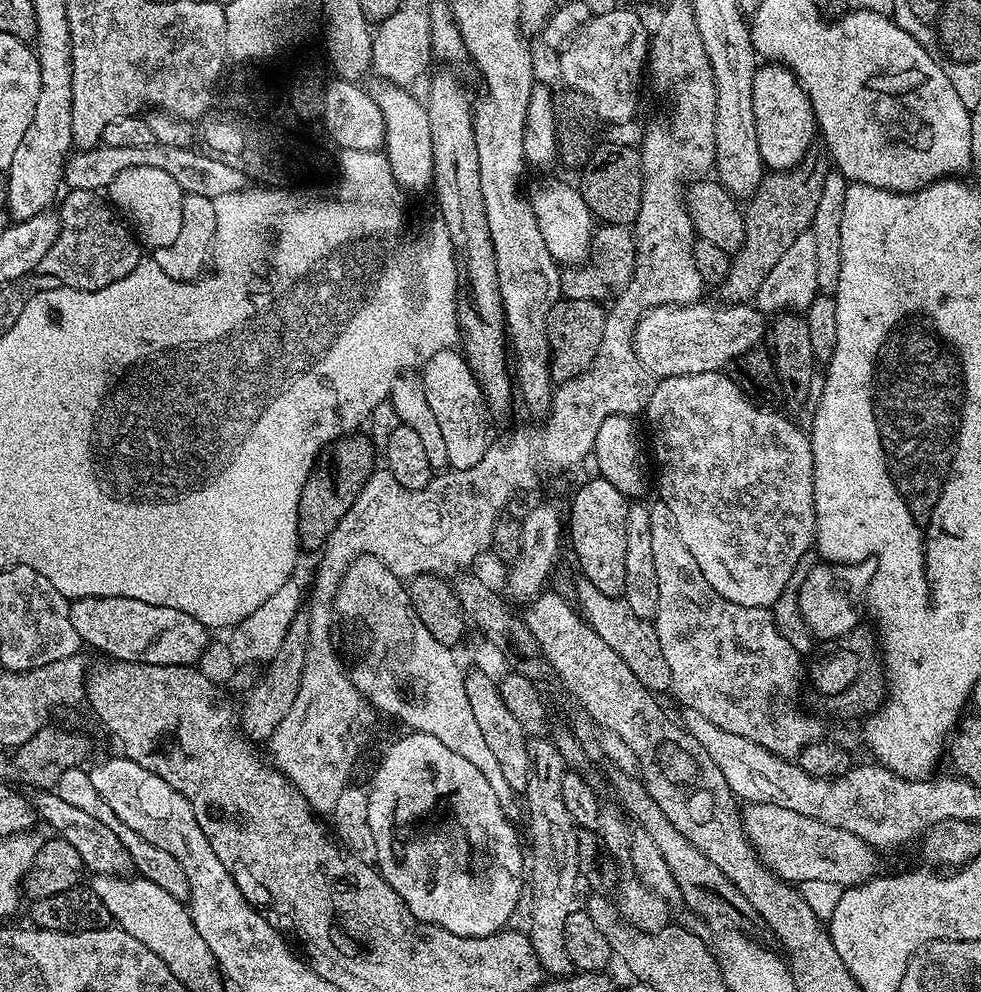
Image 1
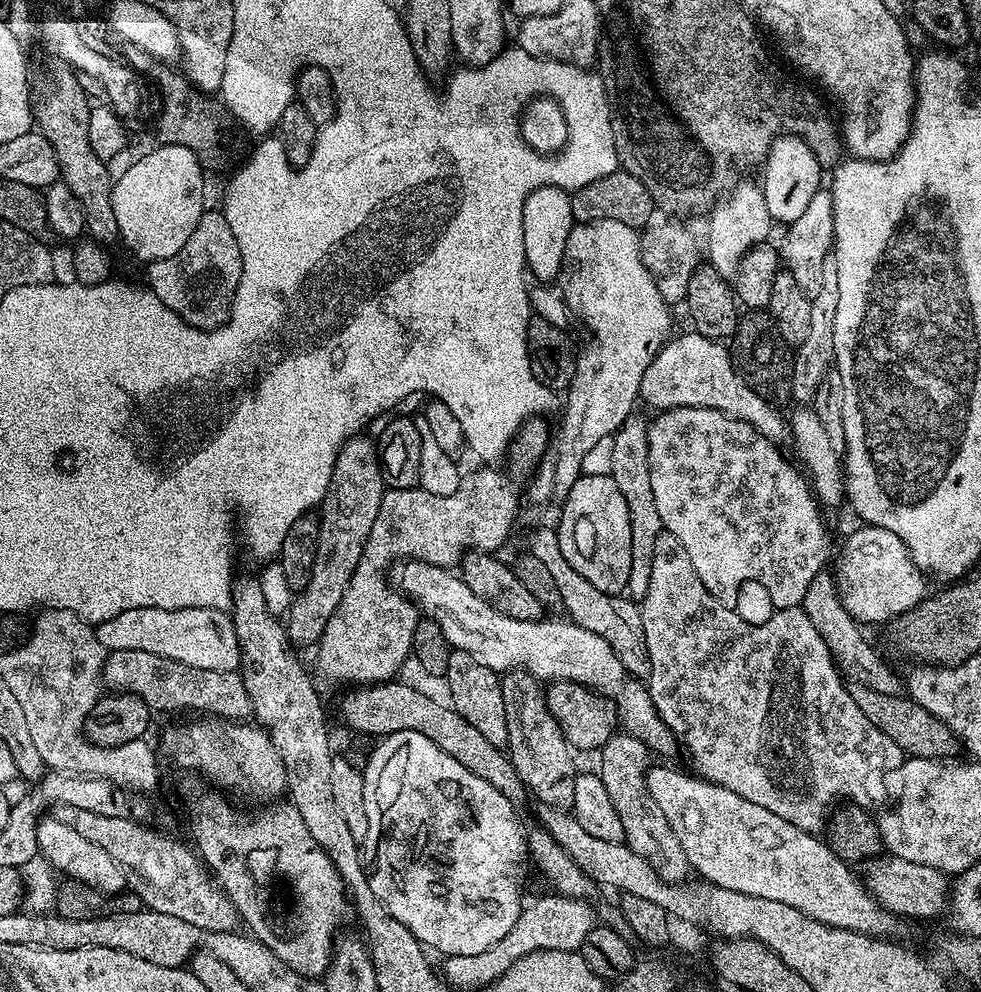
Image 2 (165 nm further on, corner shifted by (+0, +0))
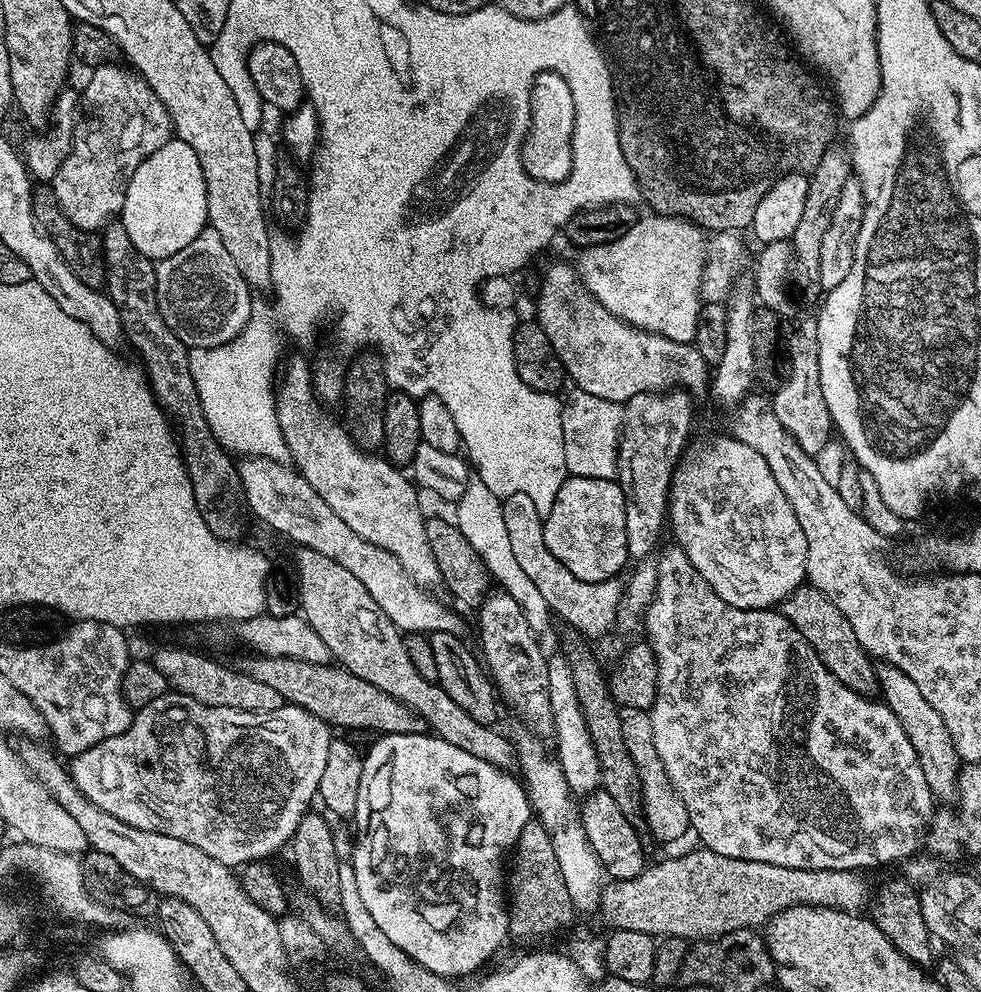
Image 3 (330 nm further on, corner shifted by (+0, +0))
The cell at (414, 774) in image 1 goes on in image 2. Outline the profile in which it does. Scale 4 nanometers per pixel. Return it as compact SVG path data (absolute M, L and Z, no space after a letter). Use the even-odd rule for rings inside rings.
M402 730L390 734L387 738L381 739L380 744L372 752L372 757L368 760L368 765L363 765L364 785L366 786L366 818L368 819L368 840L376 843L376 849L372 852L372 864L370 860L370 875L368 881L374 890L376 897L414 934L414 938L420 941L425 949L440 952L444 956L461 956L462 954L482 954L498 938L503 938L510 934L510 926L518 922L522 911L520 904L520 891L524 888L524 860L526 864L526 832L520 829L520 820L516 817L513 801L506 799L490 782L482 782L478 774L470 774L462 762L454 762L446 750L434 746L430 738L418 734L414 730Z

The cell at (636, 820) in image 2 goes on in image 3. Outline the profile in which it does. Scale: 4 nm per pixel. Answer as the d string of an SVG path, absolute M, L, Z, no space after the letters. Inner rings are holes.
M632 710L624 716L622 742L626 742L626 750L630 750L630 758L634 758L634 766L638 770L638 778L642 782L644 824L652 831L653 838L680 840L684 835L689 835L688 811L682 798L672 789L670 774L666 774L666 766L662 766L662 758L658 758L658 749L654 746L652 717L647 711Z

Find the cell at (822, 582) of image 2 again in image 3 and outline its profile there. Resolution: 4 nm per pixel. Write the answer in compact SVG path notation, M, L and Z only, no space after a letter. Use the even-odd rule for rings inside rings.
M876 664L876 678L878 681L878 692L883 703L894 710L894 718L902 722L902 730L906 730L906 738L910 738L910 746L914 746L914 754L918 754L918 763L922 765L922 774L926 774L926 786L930 786L933 797L940 800L941 805L952 806L960 799L960 774L962 771L962 761L958 750L954 746L954 738L950 738L950 729L946 727L946 722L942 722L942 714L926 702L926 697L922 690L898 666Z

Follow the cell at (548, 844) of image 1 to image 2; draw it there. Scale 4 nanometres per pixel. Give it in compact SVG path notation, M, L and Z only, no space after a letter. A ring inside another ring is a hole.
M513 670L500 676L502 686L502 702L506 706L506 751L512 759L514 770L518 770L518 778L522 778L525 789L532 792L544 806L570 806L574 802L574 782L578 775L578 767L572 761L573 749L568 747L566 738L550 710L544 697L545 685L529 672Z

